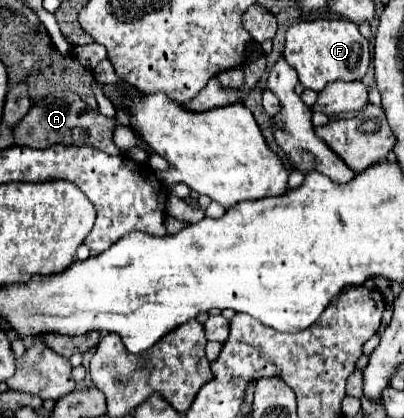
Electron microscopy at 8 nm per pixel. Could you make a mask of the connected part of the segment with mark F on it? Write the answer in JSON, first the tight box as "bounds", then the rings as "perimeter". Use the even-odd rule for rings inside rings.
{"bounds":[282,20,370,92],"perimeter":[[[314,20],[314,22],[298,22],[292,24],[286,32],[286,44],[282,52],[284,60],[298,72],[298,80],[302,82],[304,88],[310,88],[314,92],[320,92],[326,84],[344,80],[344,82],[354,82],[362,80],[368,72],[370,66],[370,44],[368,40],[360,34],[358,26],[350,20]]]}

